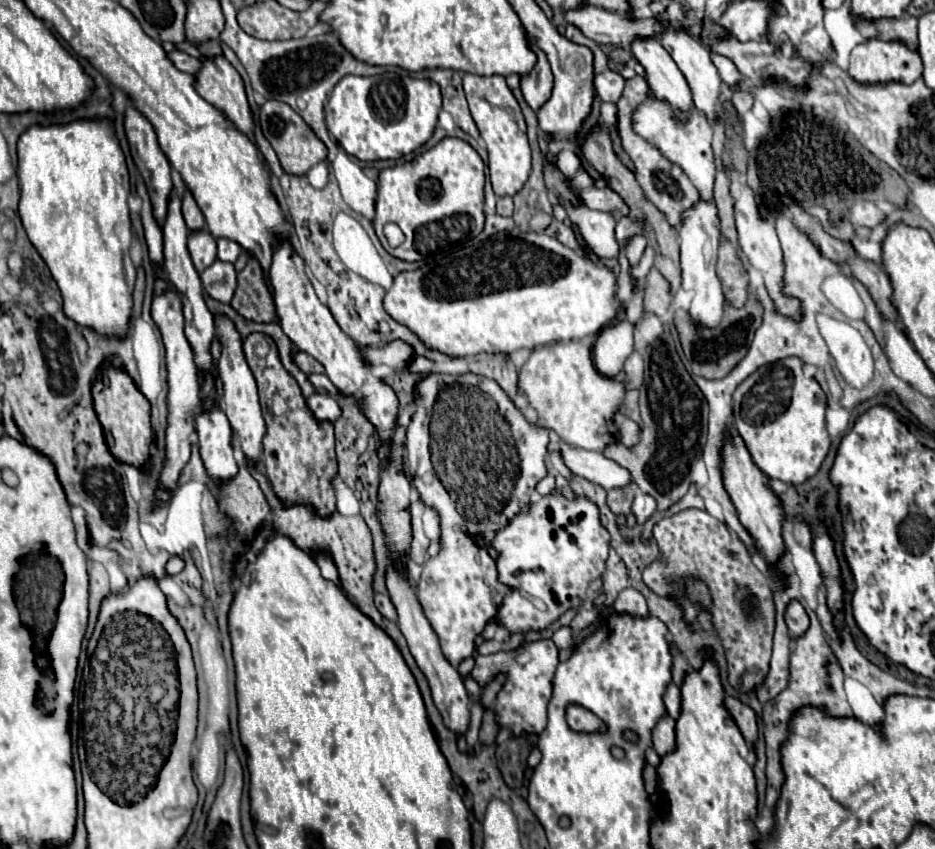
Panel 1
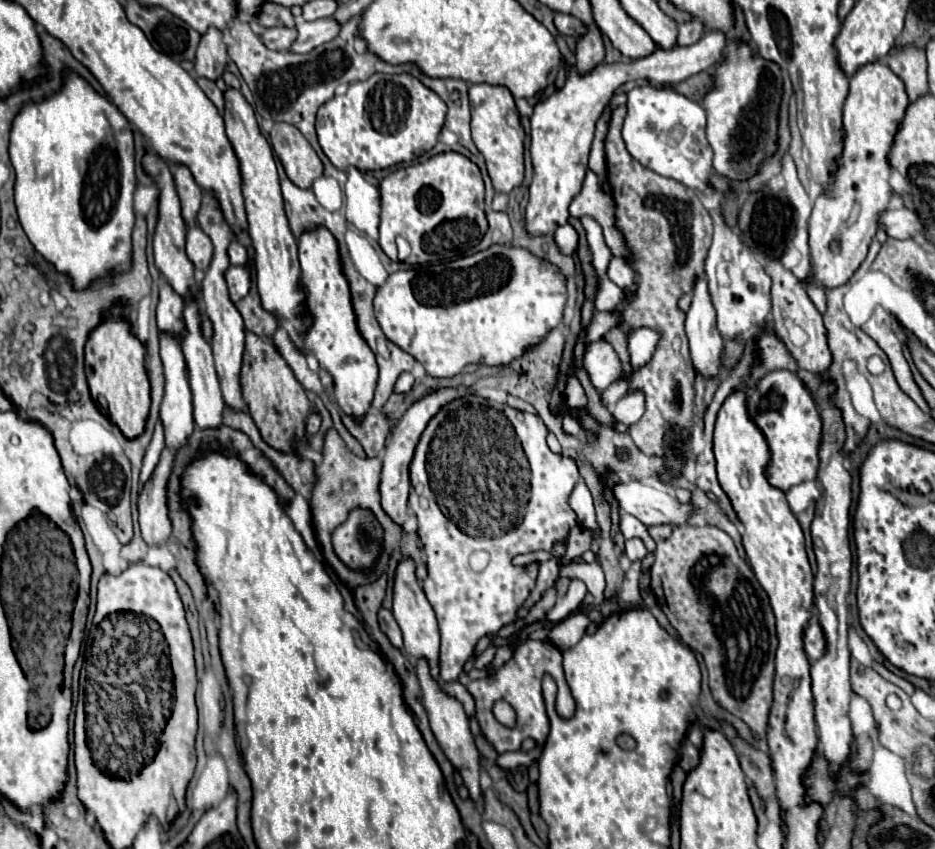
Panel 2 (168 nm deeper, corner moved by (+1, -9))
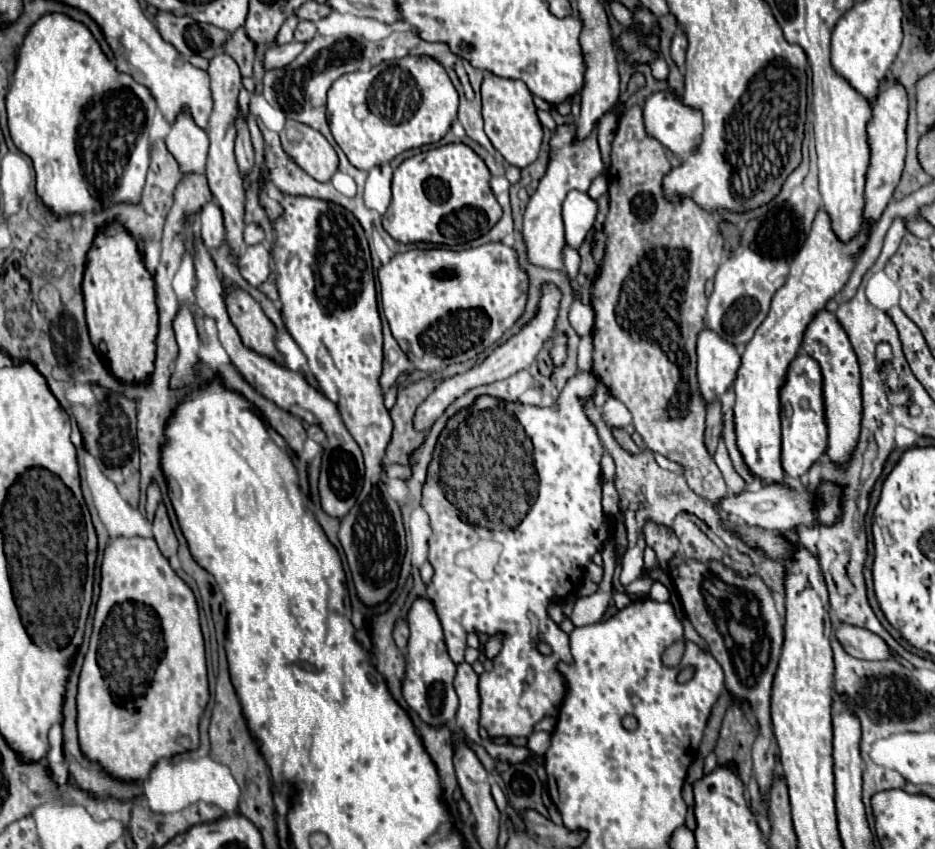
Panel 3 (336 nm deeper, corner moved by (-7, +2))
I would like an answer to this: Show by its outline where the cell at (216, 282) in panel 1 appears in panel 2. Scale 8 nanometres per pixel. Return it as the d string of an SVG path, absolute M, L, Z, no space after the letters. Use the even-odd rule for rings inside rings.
M239 265L239 267L229 267L227 269L227 273L225 273L225 279L227 279L227 285L229 285L229 295L231 295L231 301L233 303L237 303L239 299L243 299L247 293L249 293L249 289L251 289L251 285L249 285L249 275L251 275L251 271L249 271L249 267L247 265Z

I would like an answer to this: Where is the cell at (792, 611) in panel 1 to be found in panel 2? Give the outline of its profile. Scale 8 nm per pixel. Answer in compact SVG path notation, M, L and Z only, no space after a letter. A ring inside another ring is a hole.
M815 621L805 631L805 651L811 661L817 661L827 653L827 641L823 641L823 627Z

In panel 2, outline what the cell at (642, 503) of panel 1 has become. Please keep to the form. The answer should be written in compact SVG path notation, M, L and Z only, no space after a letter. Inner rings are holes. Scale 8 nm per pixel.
M623 513L623 515L621 515L621 531L623 531L623 537L625 537L625 539L633 539L633 537L643 539L647 551L649 551L649 553L655 553L655 543L653 543L653 539L649 537L645 525L643 525L637 517L631 517L629 513Z

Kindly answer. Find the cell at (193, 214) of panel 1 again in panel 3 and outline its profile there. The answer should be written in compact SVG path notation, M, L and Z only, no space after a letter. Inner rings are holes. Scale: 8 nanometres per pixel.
M181 114L171 126L169 136L165 138L167 150L175 156L179 170L183 174L205 174L209 138L205 130L199 130L187 114Z

